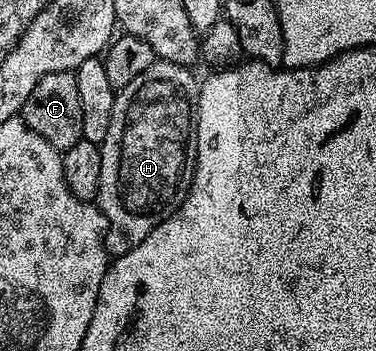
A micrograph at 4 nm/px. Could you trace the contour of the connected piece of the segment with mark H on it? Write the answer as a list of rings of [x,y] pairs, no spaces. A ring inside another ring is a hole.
[[[156,60],[133,80],[133,84],[125,84],[125,88],[116,93],[113,120],[109,120],[109,132],[99,147],[101,184],[97,205],[107,218],[105,245],[108,255],[118,256],[137,248],[137,244],[141,244],[168,214],[174,214],[185,200],[188,185],[195,175],[195,160],[189,156],[189,147],[195,140],[195,106],[199,103],[200,88],[191,73],[186,66]]]

